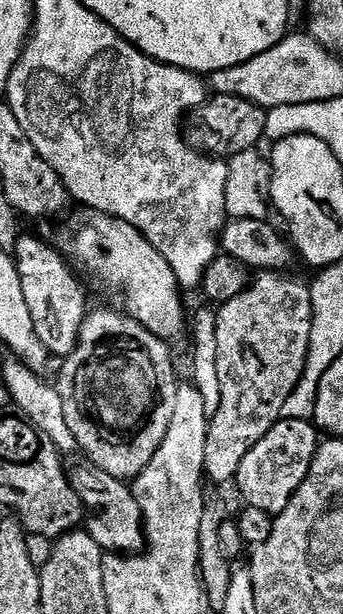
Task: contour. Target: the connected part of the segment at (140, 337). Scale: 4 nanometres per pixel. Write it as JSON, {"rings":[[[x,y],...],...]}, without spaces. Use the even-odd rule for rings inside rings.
{"rings":[[[97,309],[94,313],[92,310],[86,316],[81,340],[75,351],[60,362],[61,378],[56,378],[55,384],[63,399],[67,427],[71,427],[71,435],[75,435],[78,450],[94,465],[107,471],[107,475],[135,479],[147,463],[155,459],[155,451],[159,451],[163,435],[167,435],[167,427],[171,427],[179,378],[169,354],[170,346],[144,329],[134,317],[117,309]]]}

